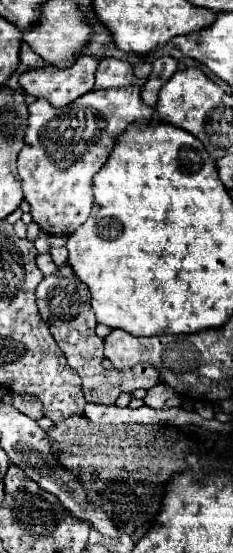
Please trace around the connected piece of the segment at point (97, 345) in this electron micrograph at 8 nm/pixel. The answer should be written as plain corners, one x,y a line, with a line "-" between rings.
65,263
57,271
57,275
45,277
41,281
41,285
37,287
35,295
37,295
39,307
49,307
49,317
47,317
49,329
51,329
57,345
65,353
69,367
75,369
79,373
79,377
83,379
83,393
85,393
87,403
113,405
121,393
133,393
139,387
149,389
159,383
157,369
147,363
139,363
131,369
125,369
125,375
121,371
115,371
115,369
107,371
101,367
103,339
99,339
95,335
97,321
95,321
95,315
93,315
93,309
89,303
89,289
79,279
75,279
69,263

